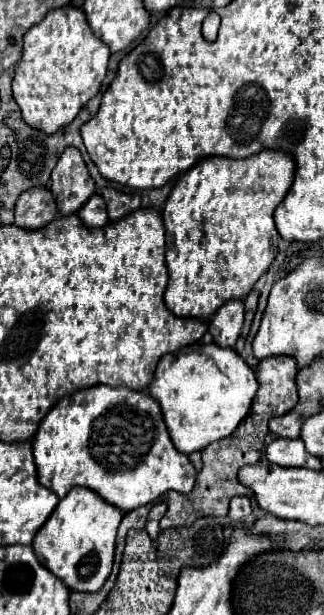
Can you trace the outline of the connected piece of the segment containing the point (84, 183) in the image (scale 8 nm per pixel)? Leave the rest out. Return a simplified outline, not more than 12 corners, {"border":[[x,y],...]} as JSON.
{"border":[[65,148],[51,172],[61,214],[75,214],[95,192],[77,148]]}

